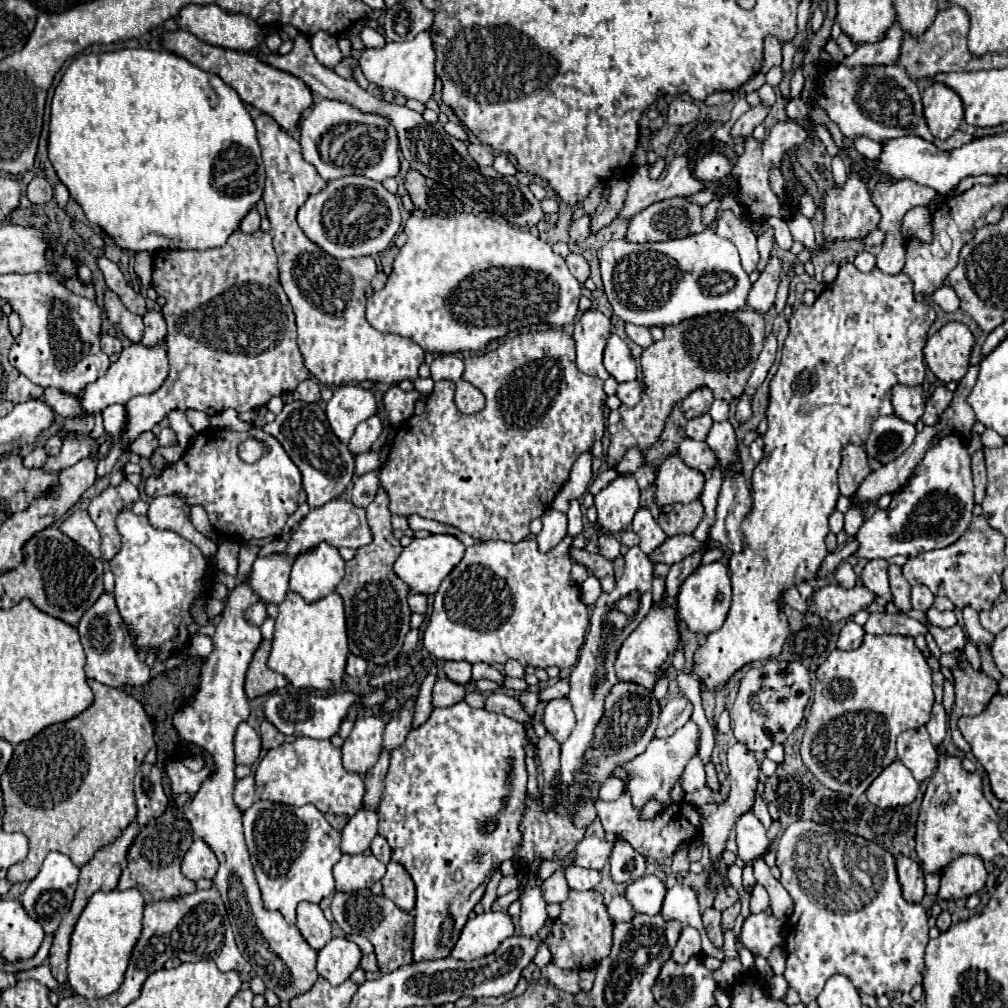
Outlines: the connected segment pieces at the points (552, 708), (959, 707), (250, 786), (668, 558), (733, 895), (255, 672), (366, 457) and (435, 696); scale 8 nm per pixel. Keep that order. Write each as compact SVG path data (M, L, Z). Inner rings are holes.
M568 698L550 700L544 708L542 722L544 722L544 728L548 734L552 734L560 744L566 742L572 728L576 726L576 716L574 716L570 700Z
M962 656L960 658L962 664L958 670L952 670L954 678L956 678L956 704L950 716L950 730L952 730L952 742L956 748L960 748L962 752L970 752L970 744L964 740L962 732L956 726L956 720L960 716L972 716L972 714L980 714L984 712L984 708L988 706L990 698L998 692L998 684L988 678L984 672L976 672L972 670L972 666L968 664L968 660Z
M254 774L246 776L246 778L240 778L236 782L236 788L234 788L234 802L238 804L240 810L246 810L254 804L256 800L256 794L254 794Z
M672 536L672 538L666 538L664 540L664 546L658 546L648 558L652 562L662 562L664 564L674 564L674 562L680 562L684 560L688 554L696 552L700 548L700 540L694 540L692 536Z
M728 886L728 888L724 888L724 890L720 890L720 892L716 894L716 898L714 898L714 908L722 912L724 908L732 906L738 898L740 898L740 896L738 896L738 892L736 892L732 886Z
M262 640L256 654L254 654L254 658L252 658L252 662L250 662L250 668L246 672L246 696L248 698L256 698L256 696L262 696L262 694L274 692L274 690L284 688L288 684L282 674L272 672L266 666L270 648L272 648L270 642Z
M382 448L360 454L360 456L356 458L356 476L368 474L368 472L380 468L380 452L382 452Z
M438 678L434 684L434 692L432 692L432 704L434 706L452 706L456 702L460 702L464 698L464 686L454 684L450 680Z

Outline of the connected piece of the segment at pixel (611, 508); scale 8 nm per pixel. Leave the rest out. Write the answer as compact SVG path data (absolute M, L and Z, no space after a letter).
M628 474L618 476L594 496L594 506L602 532L618 534L626 530L636 510L640 508L640 490L636 486L636 480Z

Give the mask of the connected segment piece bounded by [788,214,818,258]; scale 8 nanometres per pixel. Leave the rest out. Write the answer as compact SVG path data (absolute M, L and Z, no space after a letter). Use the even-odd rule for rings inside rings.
M794 214L790 220L788 220L788 226L790 226L790 232L792 232L792 238L798 240L800 244L804 244L804 248L810 252L810 256L814 258L816 256L816 240L814 240L814 228L810 224L808 218L804 218L802 214Z

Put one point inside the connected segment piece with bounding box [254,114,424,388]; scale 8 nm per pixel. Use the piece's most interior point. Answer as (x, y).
(328, 295)

